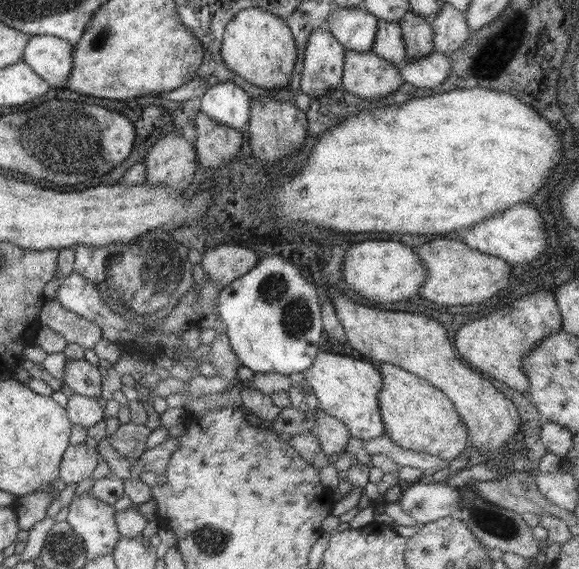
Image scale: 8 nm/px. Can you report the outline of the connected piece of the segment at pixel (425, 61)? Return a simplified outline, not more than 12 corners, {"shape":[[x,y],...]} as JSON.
{"shape":[[434,51],[408,60],[406,83],[434,91],[448,79],[448,54]]}

